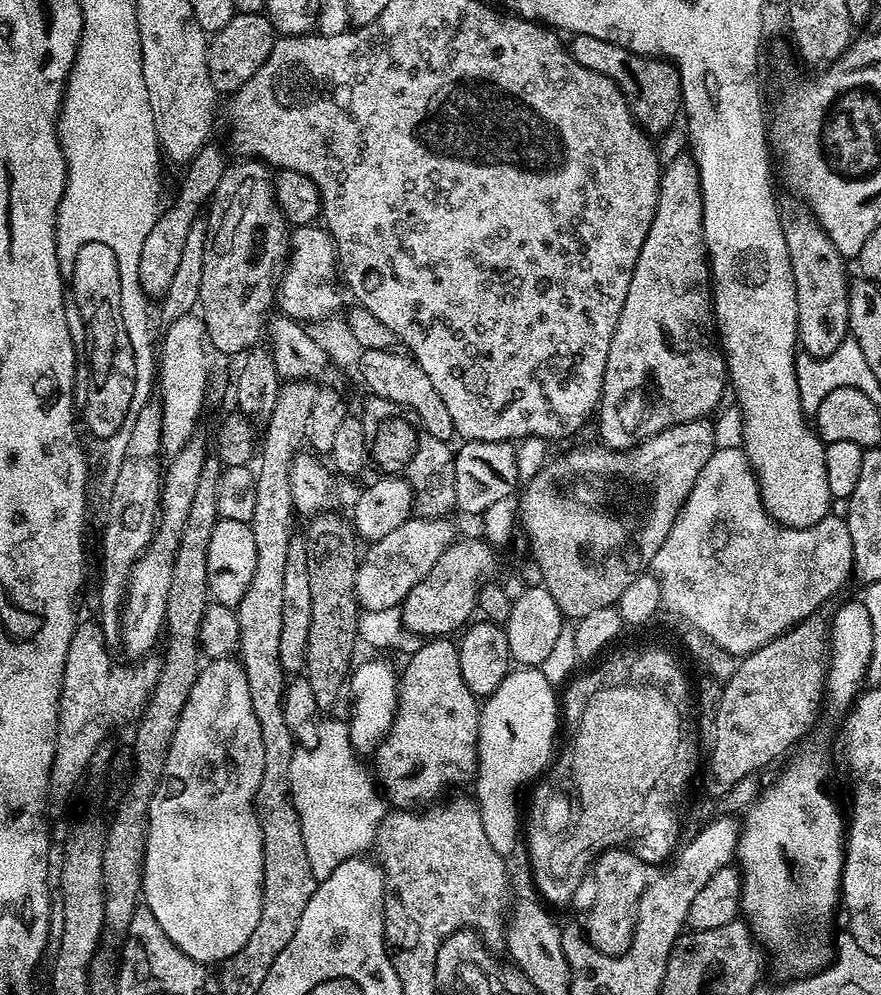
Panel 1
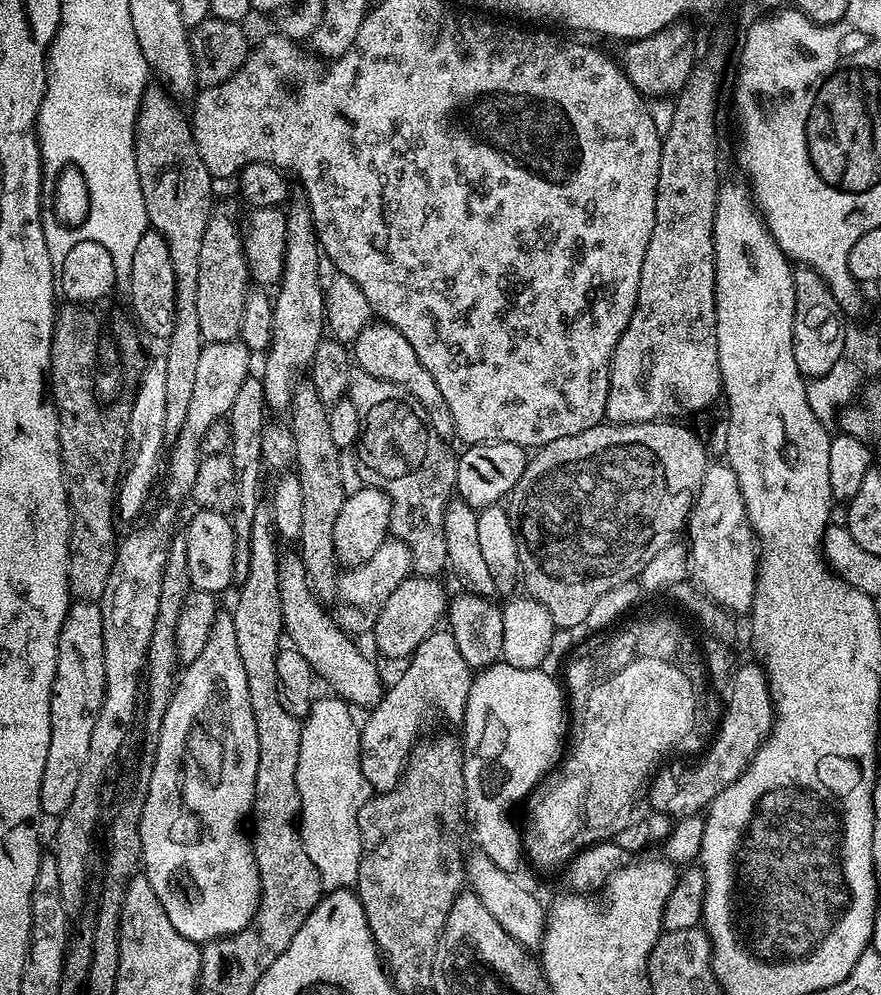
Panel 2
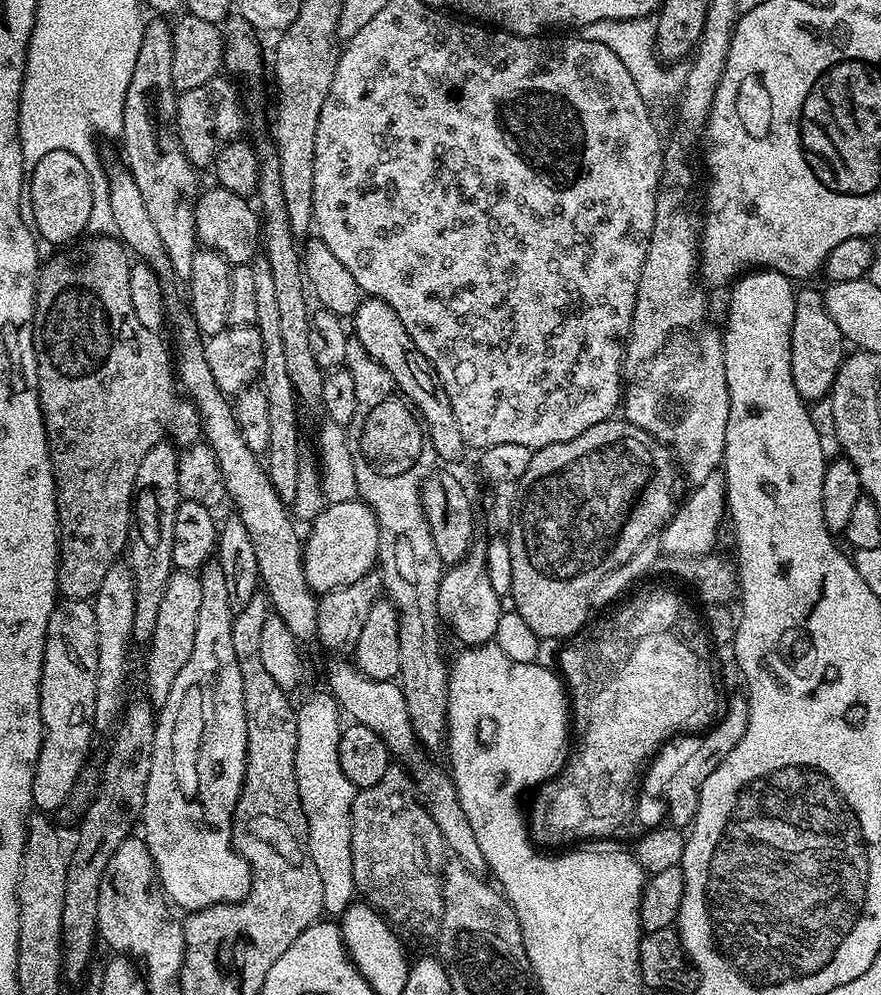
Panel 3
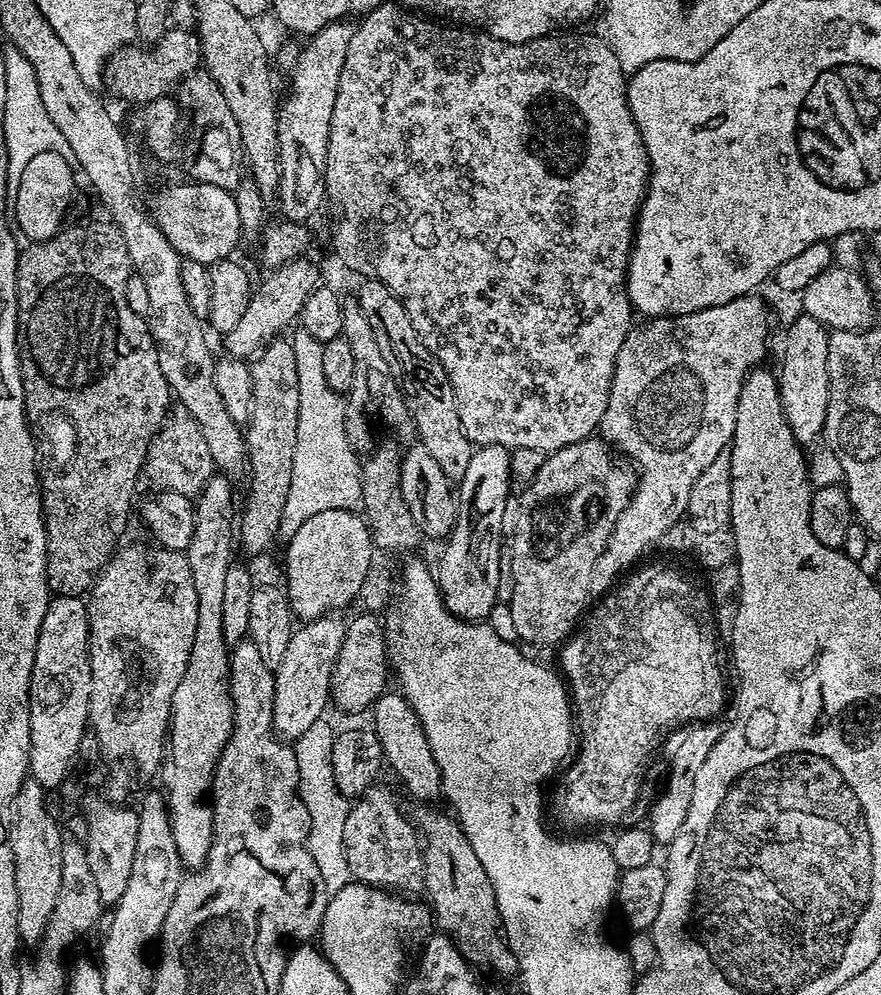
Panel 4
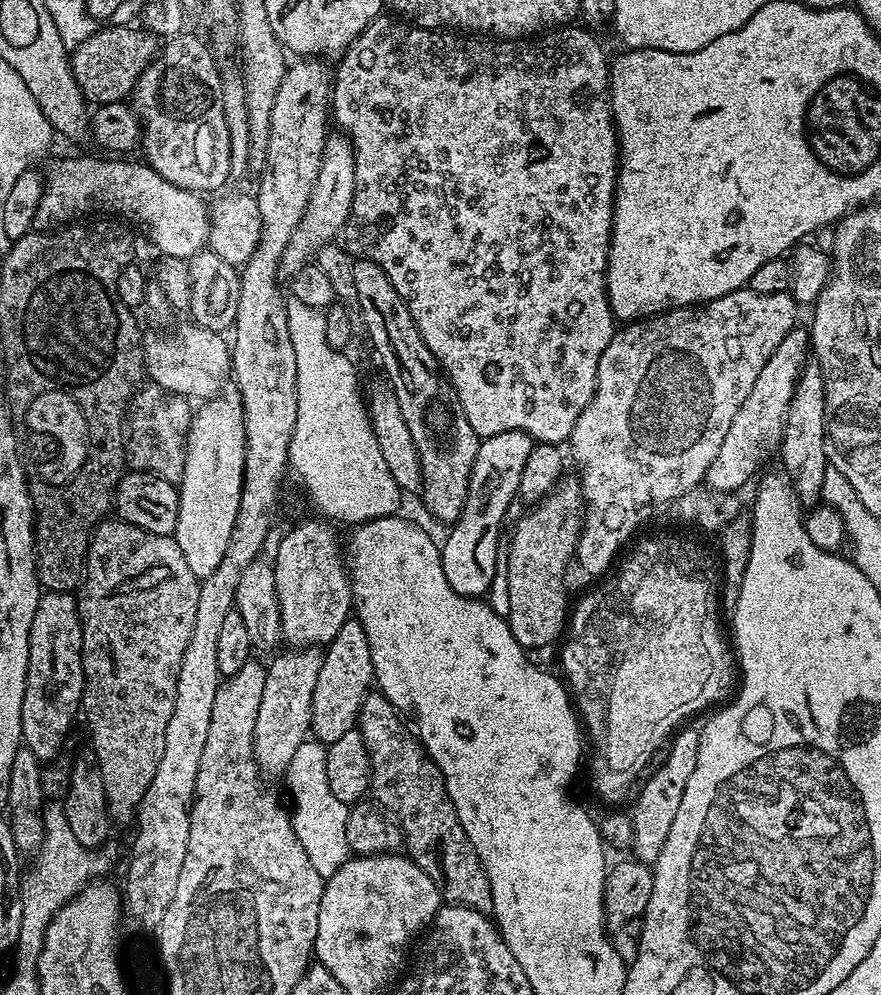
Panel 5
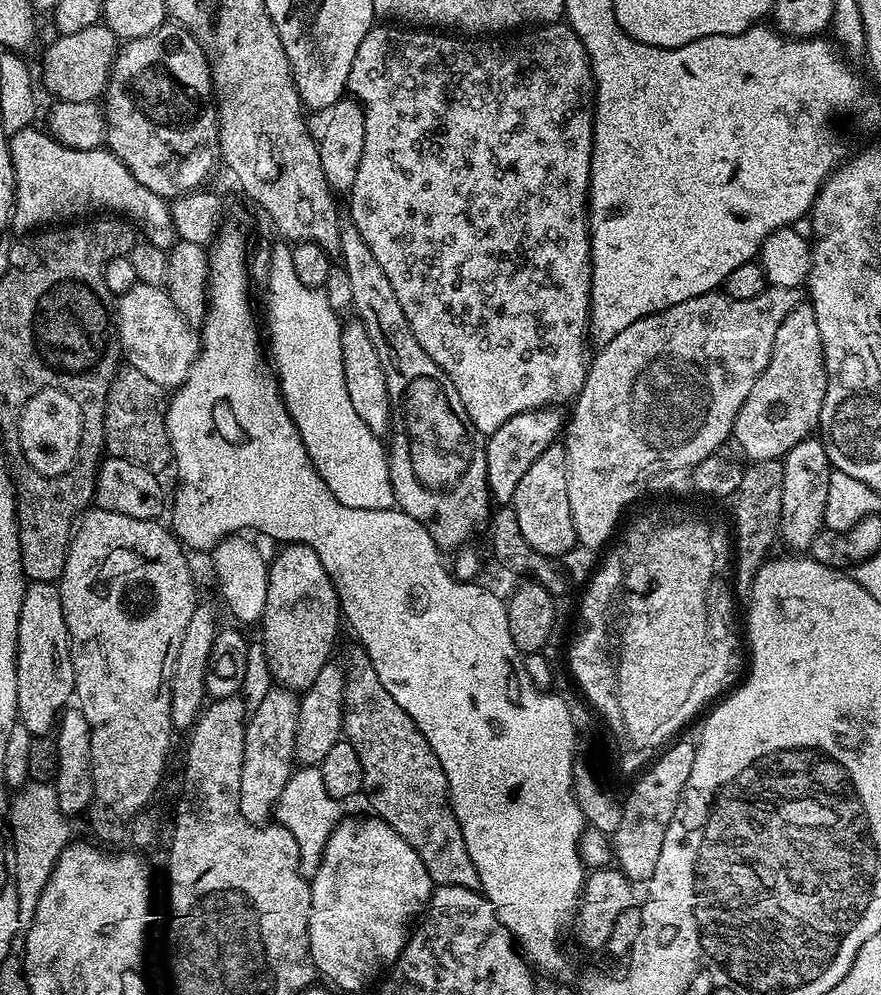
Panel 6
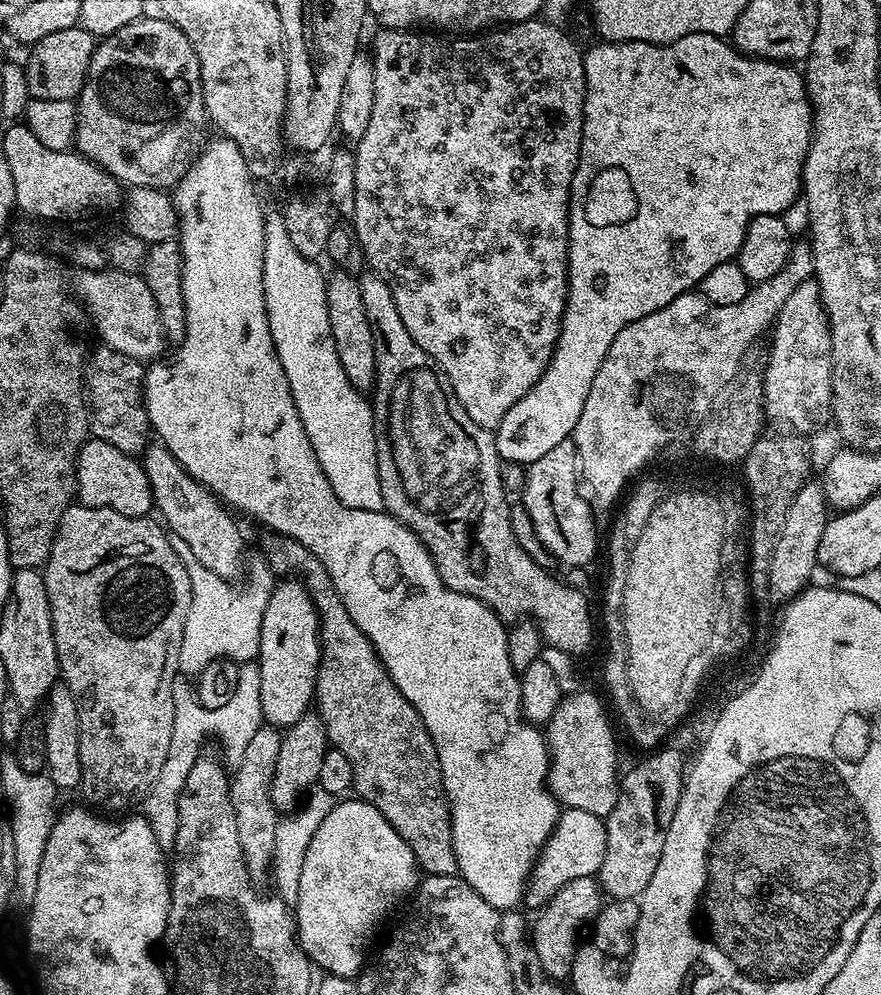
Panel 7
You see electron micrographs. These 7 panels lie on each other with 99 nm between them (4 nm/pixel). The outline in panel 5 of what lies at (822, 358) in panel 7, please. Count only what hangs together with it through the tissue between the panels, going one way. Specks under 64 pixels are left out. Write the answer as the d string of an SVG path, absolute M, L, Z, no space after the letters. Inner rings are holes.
M807 327L792 328L790 334L778 342L778 350L774 350L774 354L770 354L770 362L762 366L762 374L758 374L746 402L738 406L738 414L734 414L734 422L730 422L730 430L726 430L726 438L718 449L718 458L714 458L708 467L706 484L714 491L738 491L754 472L761 471L760 463L767 458L768 452L775 453L779 449L780 439L784 437L786 414L796 393L800 371L804 369L809 356L810 332Z

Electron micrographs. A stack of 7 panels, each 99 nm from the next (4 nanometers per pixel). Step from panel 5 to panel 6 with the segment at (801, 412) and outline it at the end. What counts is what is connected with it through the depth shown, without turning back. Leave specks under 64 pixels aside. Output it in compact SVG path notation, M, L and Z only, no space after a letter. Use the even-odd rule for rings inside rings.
M809 438L798 442L782 458L782 514L779 535L792 550L811 549L817 534L825 527L826 496L829 489L832 463L828 460L828 449L823 439Z

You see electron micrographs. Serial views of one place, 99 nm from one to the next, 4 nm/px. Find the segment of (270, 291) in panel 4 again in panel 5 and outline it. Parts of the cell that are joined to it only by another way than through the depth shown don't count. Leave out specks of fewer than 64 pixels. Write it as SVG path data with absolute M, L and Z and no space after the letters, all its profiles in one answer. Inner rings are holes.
M343 134L329 135L322 150L322 166L318 170L318 182L310 196L302 222L290 234L290 242L280 259L280 271L285 277L295 278L319 257L321 249L331 245L332 239L341 235L342 229L352 219L352 203L356 189L356 159L352 143Z

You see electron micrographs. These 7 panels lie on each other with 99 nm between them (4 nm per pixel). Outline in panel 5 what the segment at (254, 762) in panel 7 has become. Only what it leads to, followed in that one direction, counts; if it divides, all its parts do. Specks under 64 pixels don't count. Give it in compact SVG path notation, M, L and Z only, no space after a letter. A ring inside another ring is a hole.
M316 648L284 651L288 652L282 653L281 656L273 655L272 664L267 665L266 686L262 690L262 702L258 705L258 718L254 718L254 758L265 777L283 777L298 746L309 739L310 706L314 702L314 682L318 682L318 670L322 659Z

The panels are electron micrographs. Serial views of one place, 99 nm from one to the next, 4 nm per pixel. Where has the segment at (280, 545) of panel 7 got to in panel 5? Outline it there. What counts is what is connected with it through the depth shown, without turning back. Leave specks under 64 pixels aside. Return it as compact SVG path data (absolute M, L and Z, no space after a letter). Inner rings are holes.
M376 690L369 691L368 697L364 699L360 707L358 731L362 734L362 742L366 742L366 754L370 754L371 799L396 821L406 848L408 844L407 855L434 881L441 897L447 903L461 904L485 914L491 913L492 895L486 870L474 846L470 846L470 838L466 838L466 830L462 830L462 822L458 822L458 814L454 810L454 802L450 802L448 797L444 776L436 769L435 762L425 752L424 745L411 731L408 733L404 729L404 724L399 718L401 719L398 709Z

